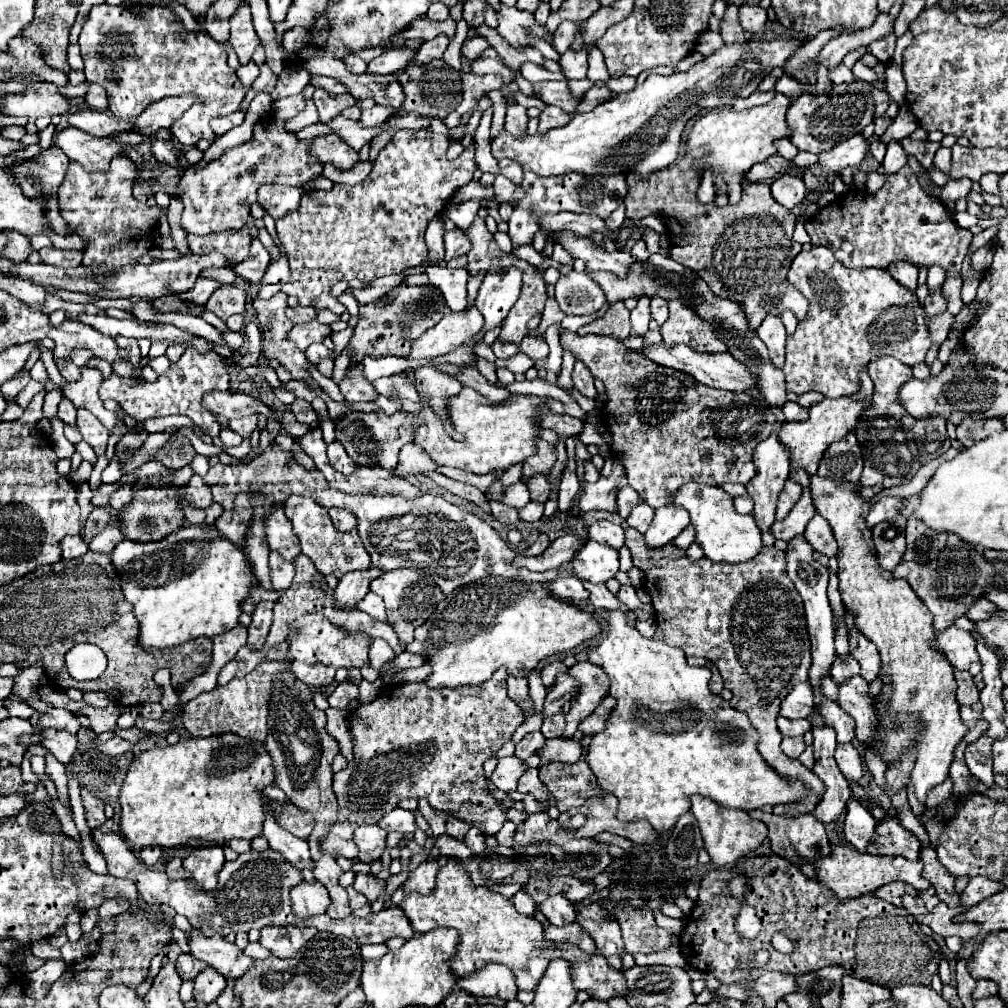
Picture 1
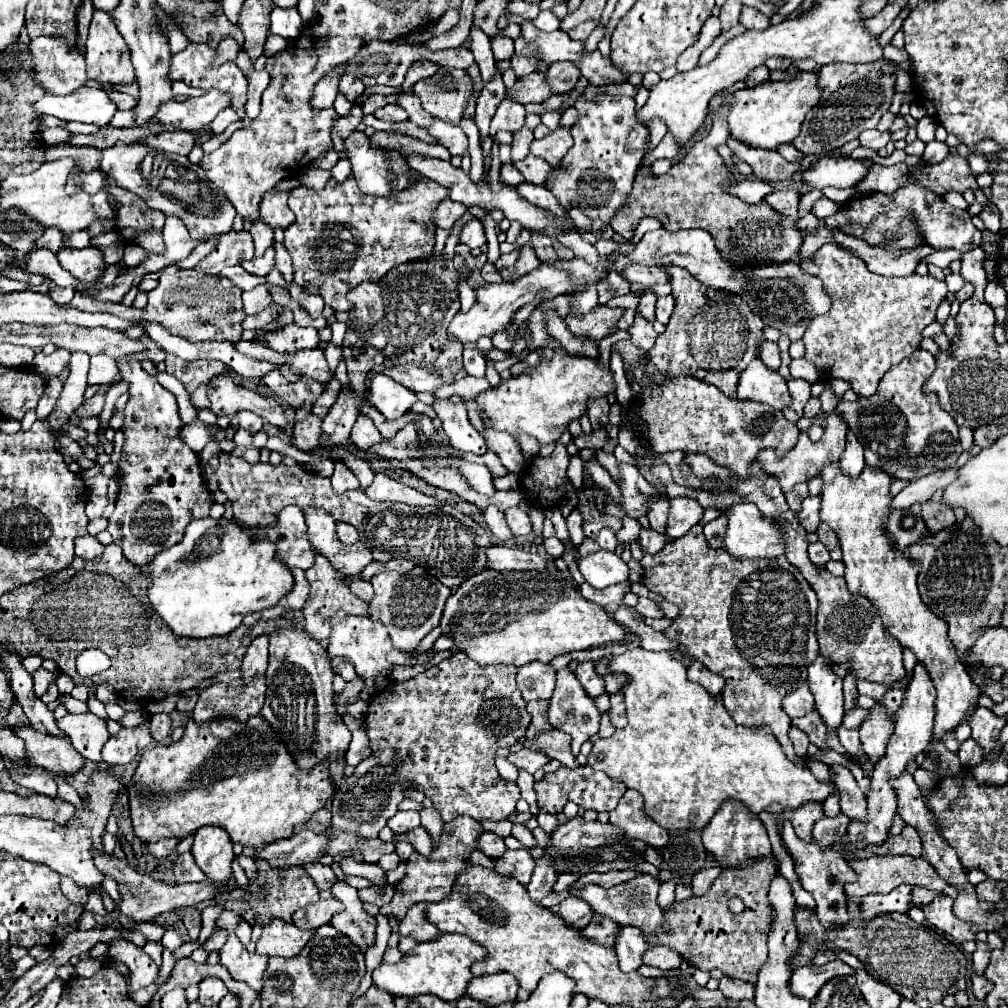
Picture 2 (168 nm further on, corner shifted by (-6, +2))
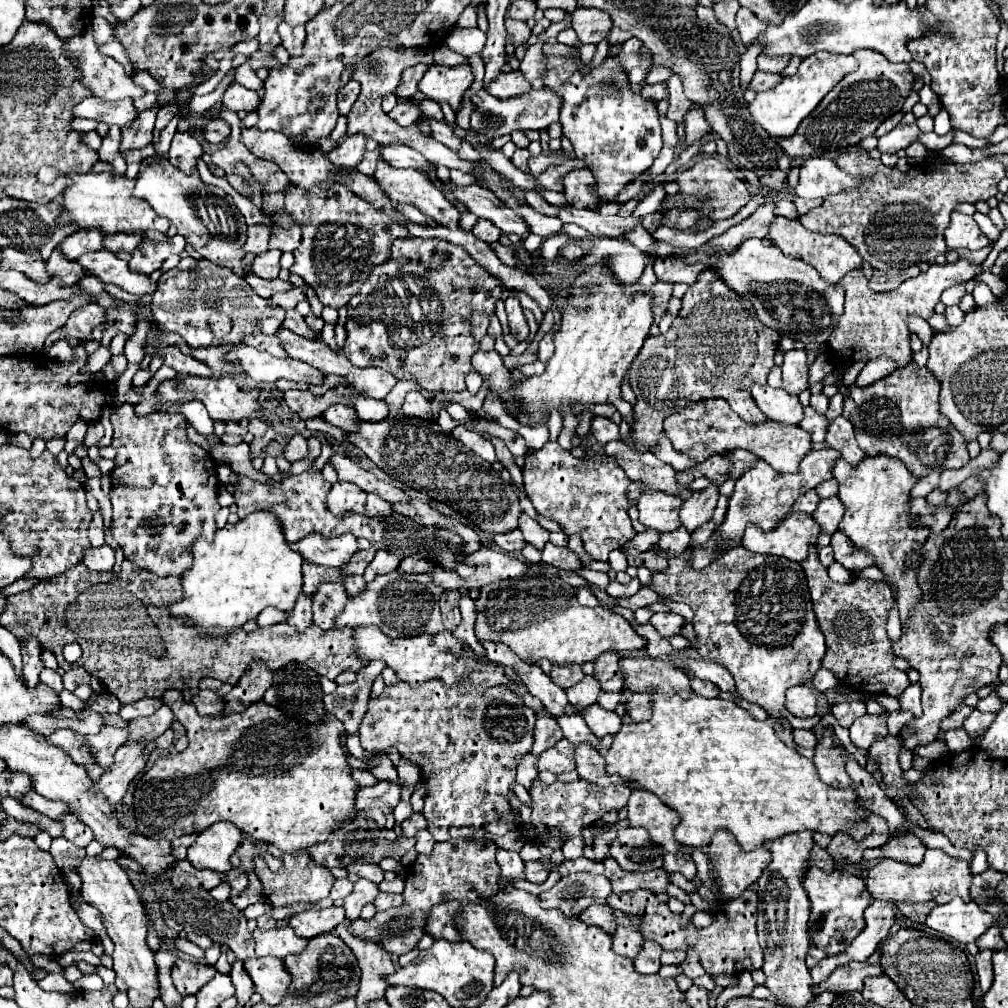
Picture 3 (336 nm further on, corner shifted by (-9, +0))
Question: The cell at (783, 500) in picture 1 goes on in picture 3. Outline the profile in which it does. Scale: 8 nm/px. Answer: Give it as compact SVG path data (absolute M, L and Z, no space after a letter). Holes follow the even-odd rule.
M810 490L810 492L806 492L804 496L800 496L800 498L794 502L794 512L806 512L806 514L812 514L812 512L816 510L818 502L820 502L820 498L818 498L816 490Z

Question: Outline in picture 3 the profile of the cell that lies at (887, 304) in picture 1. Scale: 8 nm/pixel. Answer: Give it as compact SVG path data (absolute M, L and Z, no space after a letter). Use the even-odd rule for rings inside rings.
M960 258L956 262L946 262L946 264L932 264L926 272L918 274L916 278L904 280L894 292L888 294L876 294L868 288L868 278L862 274L862 270L852 270L848 272L838 284L846 290L846 304L844 304L844 314L838 322L838 328L832 332L830 340L834 342L832 346L852 346L856 358L878 358L878 356L888 356L898 362L900 368L904 368L912 360L912 350L910 350L910 332L906 328L906 318L910 314L920 316L920 318L930 318L934 314L934 306L940 302L940 294L956 284L966 284L972 280L976 274L982 272L980 264L970 262L968 258Z

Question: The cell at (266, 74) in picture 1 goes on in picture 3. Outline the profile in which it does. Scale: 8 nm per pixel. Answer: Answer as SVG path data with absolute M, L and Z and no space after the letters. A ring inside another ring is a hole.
M242 64L238 70L236 70L236 82L250 88L250 90L258 90L262 88L262 80L256 76L256 72L248 66L248 64Z

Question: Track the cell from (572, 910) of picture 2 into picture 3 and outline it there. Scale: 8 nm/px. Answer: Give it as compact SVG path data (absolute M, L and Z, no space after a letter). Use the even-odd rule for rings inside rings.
M590 906L586 908L580 916L578 916L582 922L586 924L594 924L594 926L600 926L604 932L608 934L614 934L614 910L610 906Z

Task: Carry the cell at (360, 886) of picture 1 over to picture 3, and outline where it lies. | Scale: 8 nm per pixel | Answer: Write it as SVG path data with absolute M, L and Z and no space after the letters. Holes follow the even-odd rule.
M352 864L346 870L360 876L360 878L366 878L366 880L370 880L374 884L380 884L384 880L384 872L382 872L382 868L378 864Z

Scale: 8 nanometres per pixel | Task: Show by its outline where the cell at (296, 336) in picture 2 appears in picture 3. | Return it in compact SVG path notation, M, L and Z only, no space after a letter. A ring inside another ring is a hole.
M264 334L246 336L246 340L242 340L242 344L250 346L250 348L258 348L260 352L268 352L272 356L286 356L286 352L276 336L264 336Z

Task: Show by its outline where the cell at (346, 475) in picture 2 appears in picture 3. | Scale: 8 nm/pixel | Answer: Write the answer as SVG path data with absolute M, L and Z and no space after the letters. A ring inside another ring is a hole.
M336 482L328 494L326 504L334 516L346 516L346 512L364 512L366 492L350 482Z

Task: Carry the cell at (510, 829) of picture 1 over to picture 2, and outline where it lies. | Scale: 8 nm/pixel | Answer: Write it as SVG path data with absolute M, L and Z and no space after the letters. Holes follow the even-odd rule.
M513 824L513 832L511 832L511 834L513 834L525 848L533 848L533 846L537 846L533 834L529 832L529 828L527 828L525 824Z

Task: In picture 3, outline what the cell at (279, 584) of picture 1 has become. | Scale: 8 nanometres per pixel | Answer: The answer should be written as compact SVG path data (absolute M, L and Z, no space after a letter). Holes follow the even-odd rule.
M300 594L296 600L296 606L292 610L292 614L288 616L288 624L298 628L298 632L304 632L306 628L310 628L312 622L312 608L310 608L310 596Z

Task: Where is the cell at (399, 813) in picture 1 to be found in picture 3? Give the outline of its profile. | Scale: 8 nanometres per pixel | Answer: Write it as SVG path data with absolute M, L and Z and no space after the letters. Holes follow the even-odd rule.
M412 814L408 820L402 822L402 834L406 836L416 836L416 832L422 828L426 828L426 818L422 814Z

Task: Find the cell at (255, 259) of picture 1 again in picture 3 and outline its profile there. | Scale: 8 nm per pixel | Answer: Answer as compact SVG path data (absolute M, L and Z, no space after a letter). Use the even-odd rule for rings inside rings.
M268 250L268 252L262 252L254 258L254 264L252 264L252 270L256 276L264 278L264 280L274 280L278 278L278 272L280 272L280 256L282 252L278 250Z

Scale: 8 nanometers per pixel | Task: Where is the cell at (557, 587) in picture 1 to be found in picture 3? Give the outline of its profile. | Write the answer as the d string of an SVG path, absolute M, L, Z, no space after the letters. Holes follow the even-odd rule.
M642 586L634 596L630 596L630 598L620 598L618 604L624 606L624 608L630 608L630 610L638 610L638 608L650 606L650 604L654 604L654 602L658 602L658 600L660 600L660 596L658 596L652 588Z

